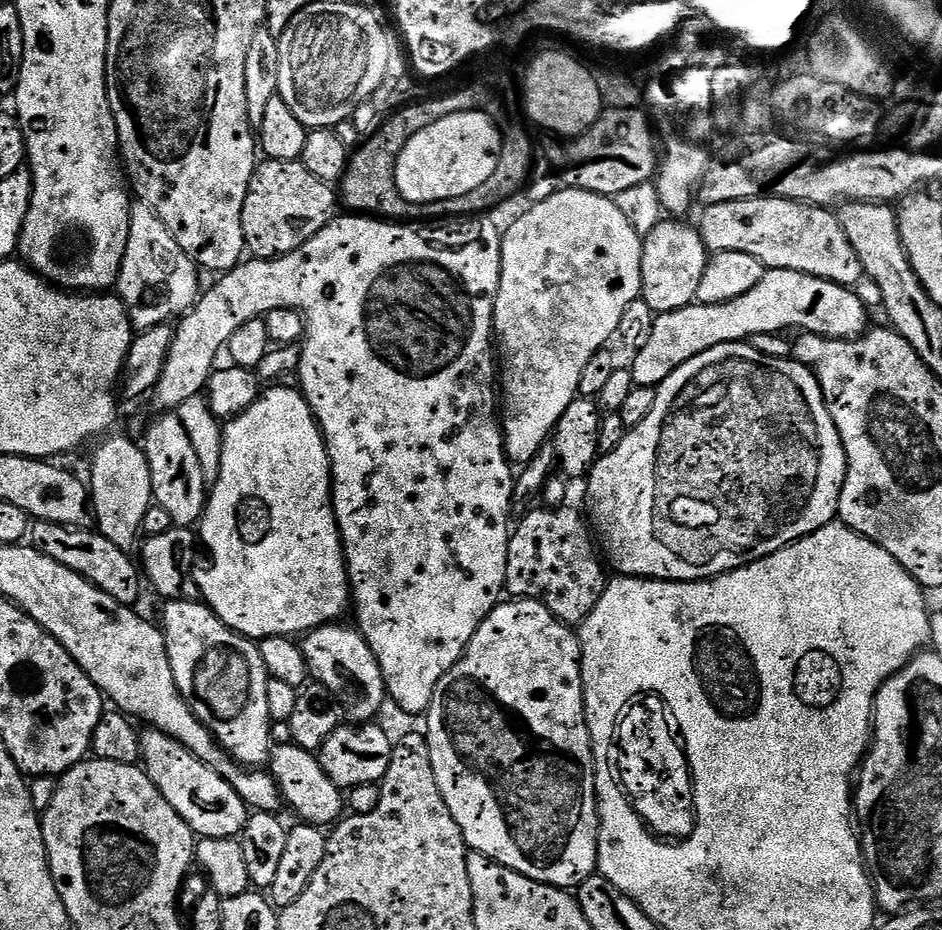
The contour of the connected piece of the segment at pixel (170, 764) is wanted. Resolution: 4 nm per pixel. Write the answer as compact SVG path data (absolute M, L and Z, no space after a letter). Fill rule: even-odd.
M155 730L145 731L140 737L140 758L148 777L158 786L162 798L200 838L236 838L243 832L250 815L244 799L210 766L206 766L177 740Z

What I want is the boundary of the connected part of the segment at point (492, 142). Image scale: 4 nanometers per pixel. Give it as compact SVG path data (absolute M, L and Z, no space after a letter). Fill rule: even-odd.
M449 112L441 115L426 130L418 130L401 150L396 167L396 185L404 200L411 204L440 204L478 190L494 174L500 157L502 135L496 129L497 121L485 112Z

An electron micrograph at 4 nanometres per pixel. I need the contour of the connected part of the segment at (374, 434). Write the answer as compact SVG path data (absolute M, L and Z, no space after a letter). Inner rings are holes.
M363 214L344 215L348 216L337 215L325 228L318 230L310 242L298 246L298 250L290 254L275 260L248 258L223 273L217 285L201 295L175 325L172 345L166 354L166 364L156 383L154 397L160 410L179 410L186 398L194 398L205 391L200 385L200 316L216 316L216 300L224 300L224 292L264 292L264 300L284 300L287 308L304 317L298 388L324 435L332 467L332 508L336 512L336 525L340 527L344 565L348 567L350 608L353 613L356 611L354 624L364 635L370 650L374 650L374 658L378 658L391 703L393 700L402 711L416 716L419 712L420 715L427 713L438 682L464 655L464 647L472 641L480 623L501 603L505 591L510 535L508 511L514 508L514 468L504 452L502 420L498 415L498 364L494 359L492 330L492 307L500 285L502 232L496 229L494 221L488 220L492 218L460 218L439 226L413 226L408 222L389 222Z

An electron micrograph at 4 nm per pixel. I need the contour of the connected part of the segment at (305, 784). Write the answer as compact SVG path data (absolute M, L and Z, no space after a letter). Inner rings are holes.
M278 744L273 747L270 757L270 774L280 787L283 803L297 812L299 819L306 824L332 826L341 819L346 800L342 789L322 770L319 759L313 753L300 748L297 744Z

